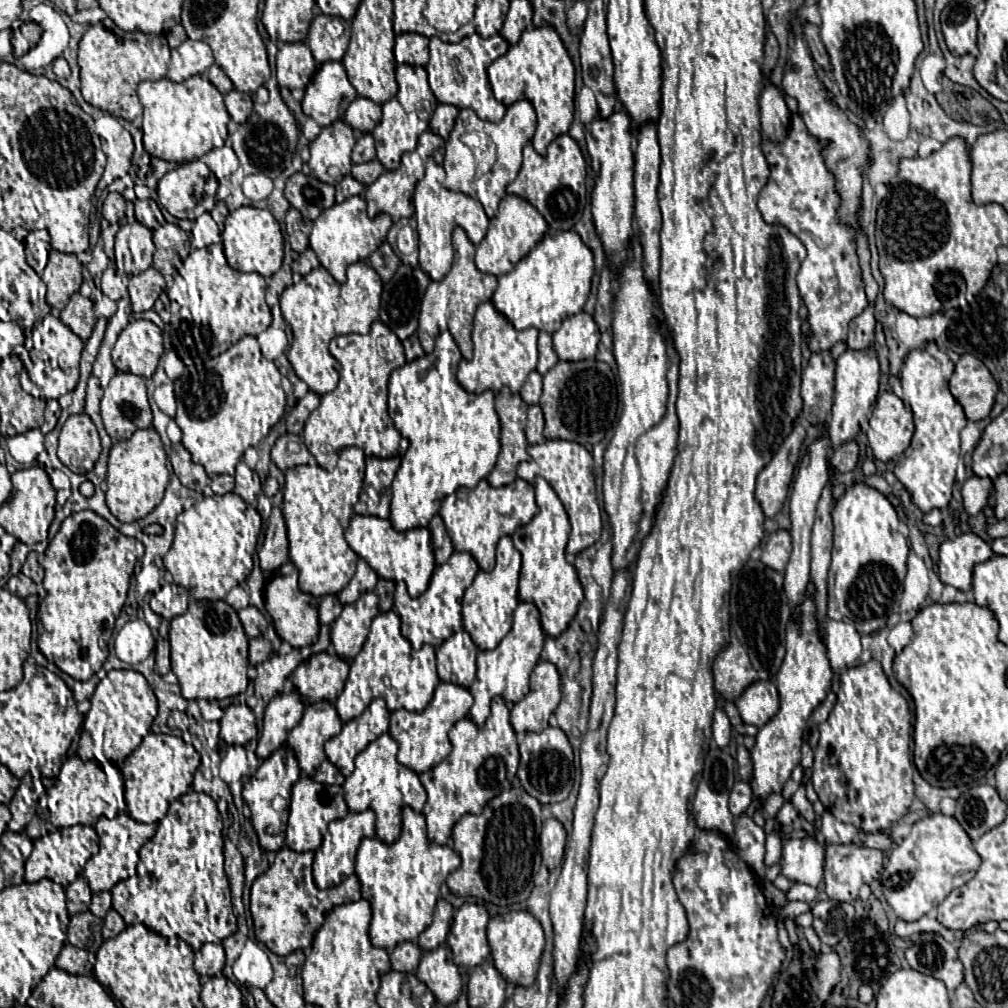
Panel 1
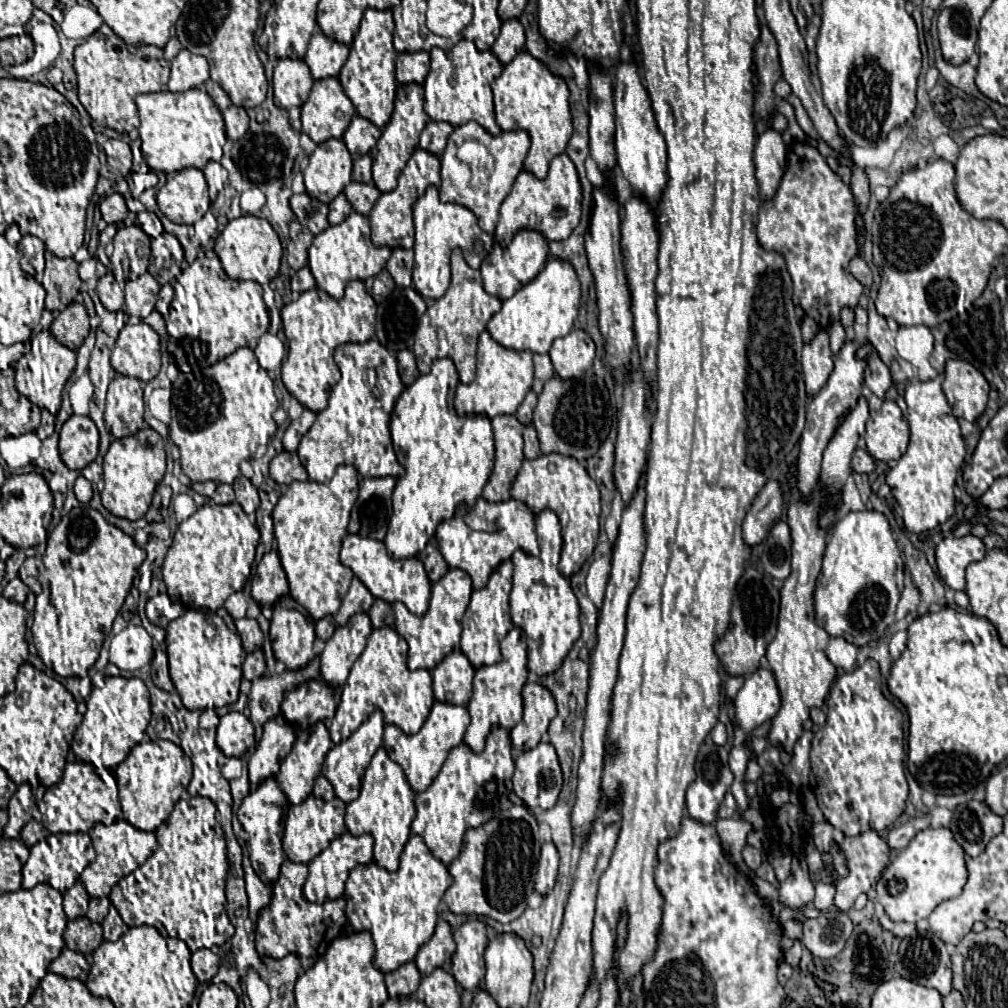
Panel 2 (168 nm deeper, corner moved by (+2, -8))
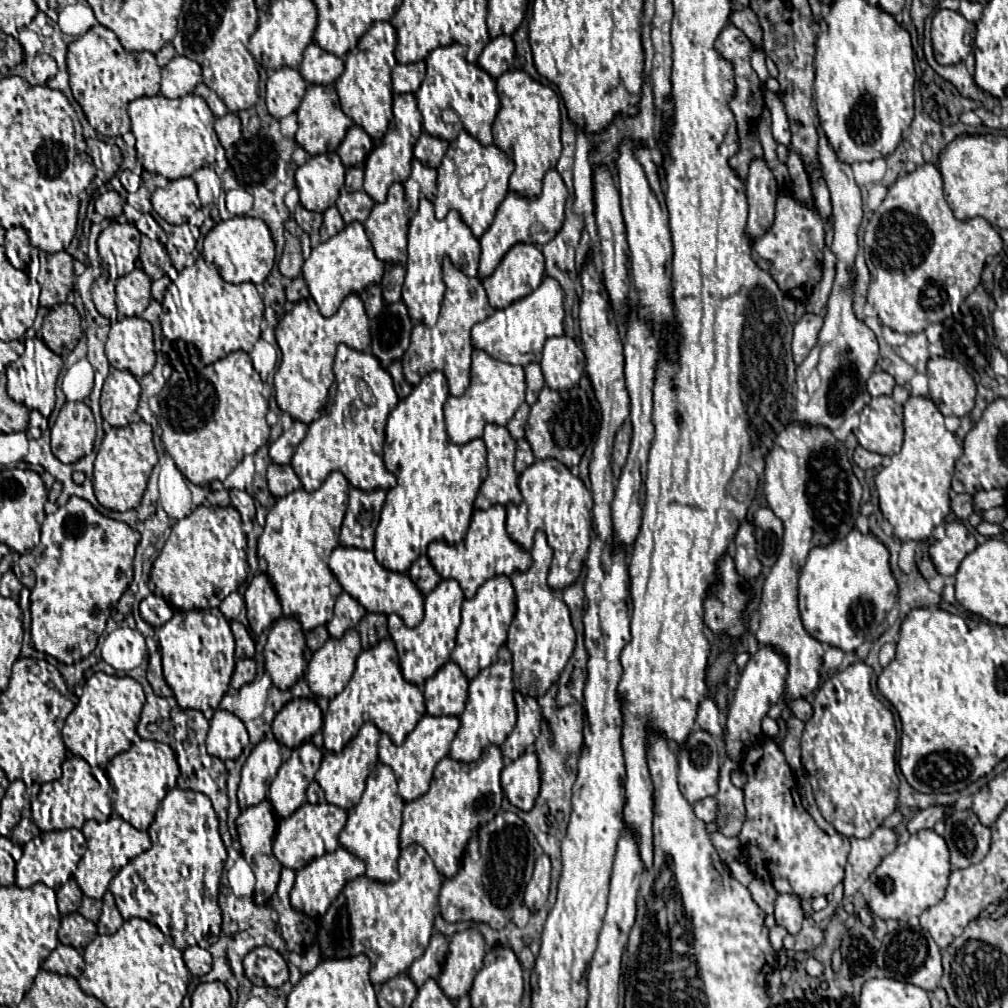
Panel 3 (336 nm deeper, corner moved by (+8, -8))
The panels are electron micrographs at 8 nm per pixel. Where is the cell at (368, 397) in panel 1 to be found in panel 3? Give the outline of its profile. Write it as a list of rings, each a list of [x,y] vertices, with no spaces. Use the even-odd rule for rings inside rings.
[[[347,345],[337,347],[335,381],[329,389],[325,413],[309,423],[305,439],[295,449],[291,467],[307,491],[319,489],[331,471],[341,471],[357,489],[391,489],[397,477],[383,463],[385,423],[399,397],[393,389],[393,379],[373,353],[363,353]]]

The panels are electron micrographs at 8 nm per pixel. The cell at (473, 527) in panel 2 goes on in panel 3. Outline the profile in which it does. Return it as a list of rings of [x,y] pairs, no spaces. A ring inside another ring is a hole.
[[[493,505],[489,509],[475,509],[465,537],[455,545],[449,545],[447,541],[433,541],[427,549],[427,557],[441,577],[445,579],[453,577],[459,581],[465,597],[473,597],[475,591],[487,579],[499,573],[511,575],[515,569],[529,569],[531,565],[531,553],[519,543],[515,543],[505,529],[505,507],[503,505]]]

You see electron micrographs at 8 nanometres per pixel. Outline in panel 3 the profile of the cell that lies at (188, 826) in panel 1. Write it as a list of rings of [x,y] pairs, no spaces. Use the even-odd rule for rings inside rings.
[[[185,789],[169,791],[155,813],[155,821],[149,827],[149,837],[153,843],[151,849],[131,859],[129,865],[111,879],[109,891],[115,897],[121,917],[125,921],[139,917],[157,925],[165,935],[173,939],[177,949],[187,949],[189,945],[209,949],[213,943],[217,943],[221,933],[221,909],[217,905],[217,895],[221,871],[227,859],[227,849],[219,837],[219,821],[209,797]]]

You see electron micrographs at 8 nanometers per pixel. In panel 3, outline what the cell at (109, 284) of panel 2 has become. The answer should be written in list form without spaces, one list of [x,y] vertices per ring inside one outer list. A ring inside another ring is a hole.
[[[103,273],[91,287],[91,295],[93,295],[93,303],[99,309],[99,313],[103,313],[103,317],[113,319],[117,317],[117,309],[115,309],[115,285],[109,281],[109,277]]]

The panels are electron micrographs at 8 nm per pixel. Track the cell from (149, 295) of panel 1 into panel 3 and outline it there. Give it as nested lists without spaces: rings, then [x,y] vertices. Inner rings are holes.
[[[135,269],[117,281],[117,309],[123,317],[139,317],[151,303],[151,279]]]

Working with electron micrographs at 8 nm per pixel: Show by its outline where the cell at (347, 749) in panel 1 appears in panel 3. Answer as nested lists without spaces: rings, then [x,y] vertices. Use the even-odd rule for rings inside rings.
[[[367,721],[359,733],[343,747],[343,751],[333,753],[327,751],[319,771],[315,773],[315,781],[321,785],[321,789],[325,791],[327,803],[337,805],[341,809],[351,809],[351,805],[355,805],[365,789],[365,779],[371,773],[371,767],[377,763],[377,741],[379,741],[379,729]]]

